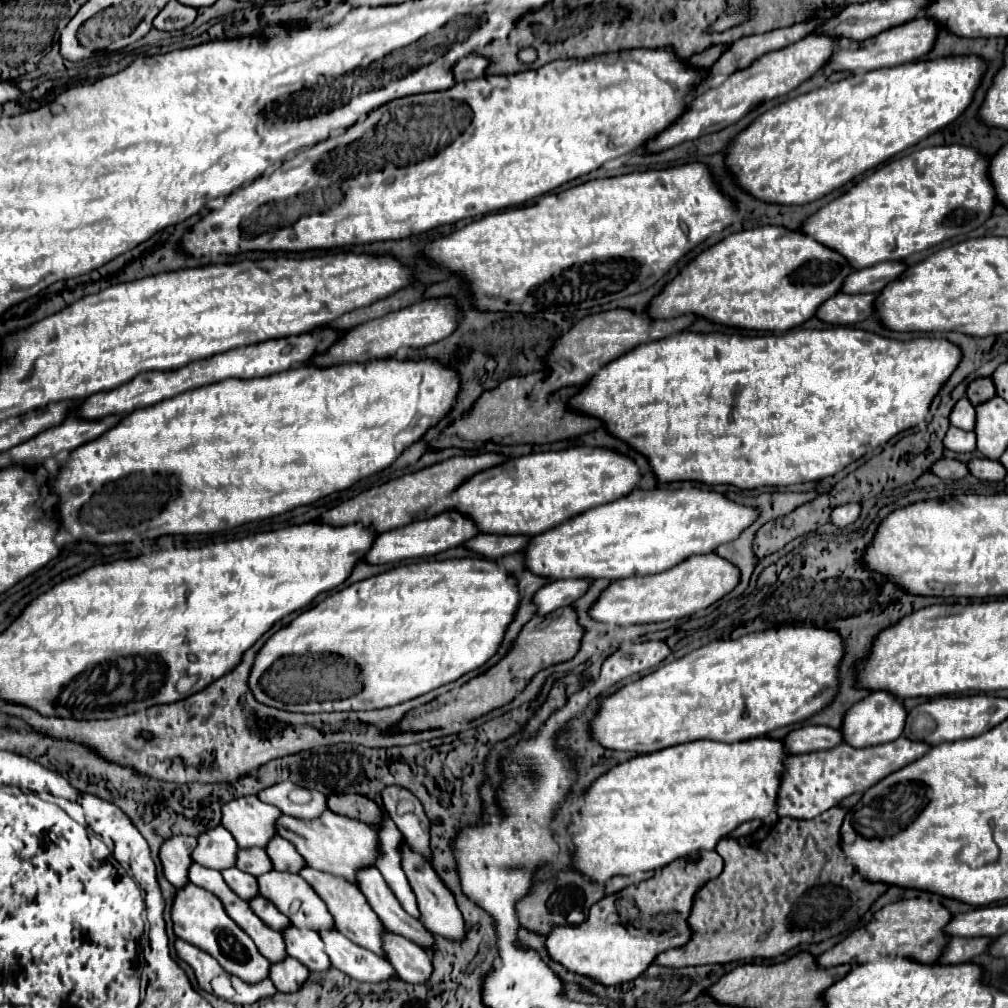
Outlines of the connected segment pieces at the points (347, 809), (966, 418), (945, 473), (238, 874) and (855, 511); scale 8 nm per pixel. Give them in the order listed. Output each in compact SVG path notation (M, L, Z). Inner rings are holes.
M331 795L327 799L327 805L329 805L329 809L333 813L359 819L361 823L367 823L371 827L379 827L381 821L383 821L381 807L369 797L361 797L361 795Z
M967 397L959 399L957 405L953 407L951 411L951 425L953 427L959 427L959 429L973 429L969 425L975 425L975 407L971 405L971 401ZM961 425L967 425L967 427L961 427Z
M939 459L931 471L941 477L941 479L963 479L969 475L969 469L965 463L955 461L955 459Z
M231 867L231 869L225 869L221 871L225 883L245 901L251 901L253 897L259 895L259 889L257 889L257 879L249 873L243 873L241 869L237 867Z
M847 503L847 505L841 505L841 507L837 507L833 511L831 521L837 527L847 527L847 525L851 525L851 523L855 523L859 519L859 513L861 513L859 503Z

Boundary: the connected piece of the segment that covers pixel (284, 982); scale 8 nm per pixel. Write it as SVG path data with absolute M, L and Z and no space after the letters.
M287 957L287 959L271 965L269 979L277 987L277 991L281 991L281 993L295 993L309 979L309 969L305 969L297 959Z

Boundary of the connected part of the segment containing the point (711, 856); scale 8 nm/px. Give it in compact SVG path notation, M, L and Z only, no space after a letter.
M699 851L695 859L677 859L653 877L599 899L581 925L553 929L545 945L549 955L569 971L593 977L603 985L617 985L639 977L659 953L685 945L693 937L687 919L701 885L719 877L723 859L715 851Z

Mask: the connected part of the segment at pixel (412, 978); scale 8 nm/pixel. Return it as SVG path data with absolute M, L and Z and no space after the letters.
M389 931L385 933L385 953L387 961L397 969L397 975L403 981L409 981L413 985L429 981L429 973L433 973L433 963L421 947Z

